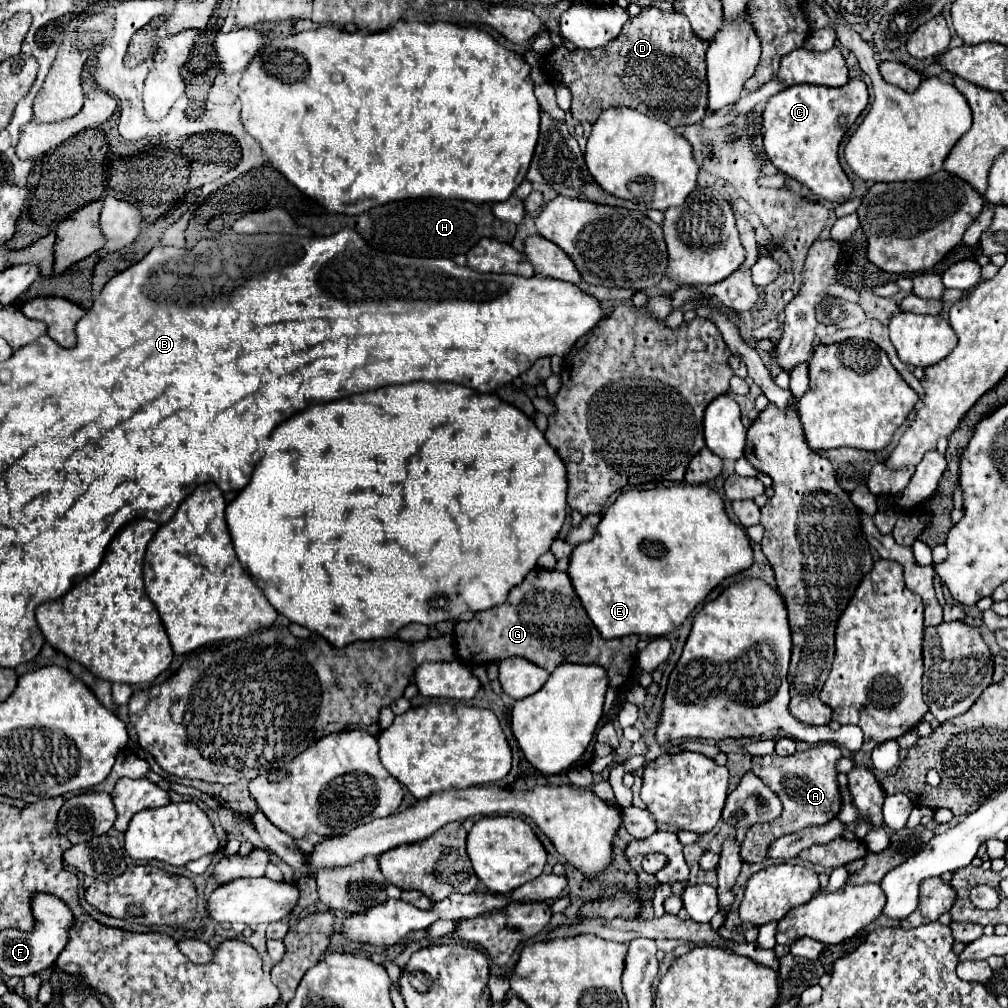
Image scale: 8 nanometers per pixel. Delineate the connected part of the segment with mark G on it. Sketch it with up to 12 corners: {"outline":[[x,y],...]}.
{"outline":[[534,568],[456,622],[456,660],[602,664],[620,686],[638,638],[604,640],[570,576]]}

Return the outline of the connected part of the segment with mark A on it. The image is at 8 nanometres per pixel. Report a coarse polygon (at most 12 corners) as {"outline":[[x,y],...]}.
{"outline":[[834,744],[754,756],[752,772],[782,800],[754,824],[744,862],[768,844],[840,812]]}

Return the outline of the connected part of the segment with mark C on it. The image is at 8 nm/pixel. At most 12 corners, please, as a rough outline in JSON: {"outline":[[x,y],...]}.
{"outline":[[856,76],[798,84],[764,112],[764,152],[828,202],[852,184],[838,162],[868,106]]}

